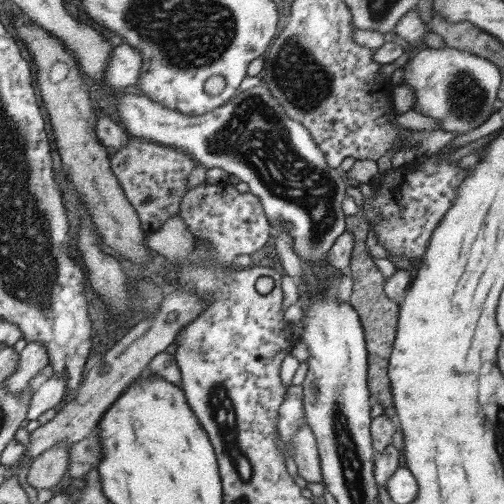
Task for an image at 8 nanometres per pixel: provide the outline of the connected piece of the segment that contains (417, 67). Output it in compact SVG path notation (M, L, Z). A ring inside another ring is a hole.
M452 45L437 49L427 47L416 52L413 57L407 58L401 67L404 70L401 84L407 84L415 96L411 110L437 119L438 128L443 131L463 134L483 124L494 110L493 101L500 85L499 69L489 60L475 56L469 50L453 48Z

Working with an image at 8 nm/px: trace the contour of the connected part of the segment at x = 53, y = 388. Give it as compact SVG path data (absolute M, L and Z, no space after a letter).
M53 374L33 394L29 406L28 420L38 420L47 410L53 409L67 400L67 381L60 374Z

